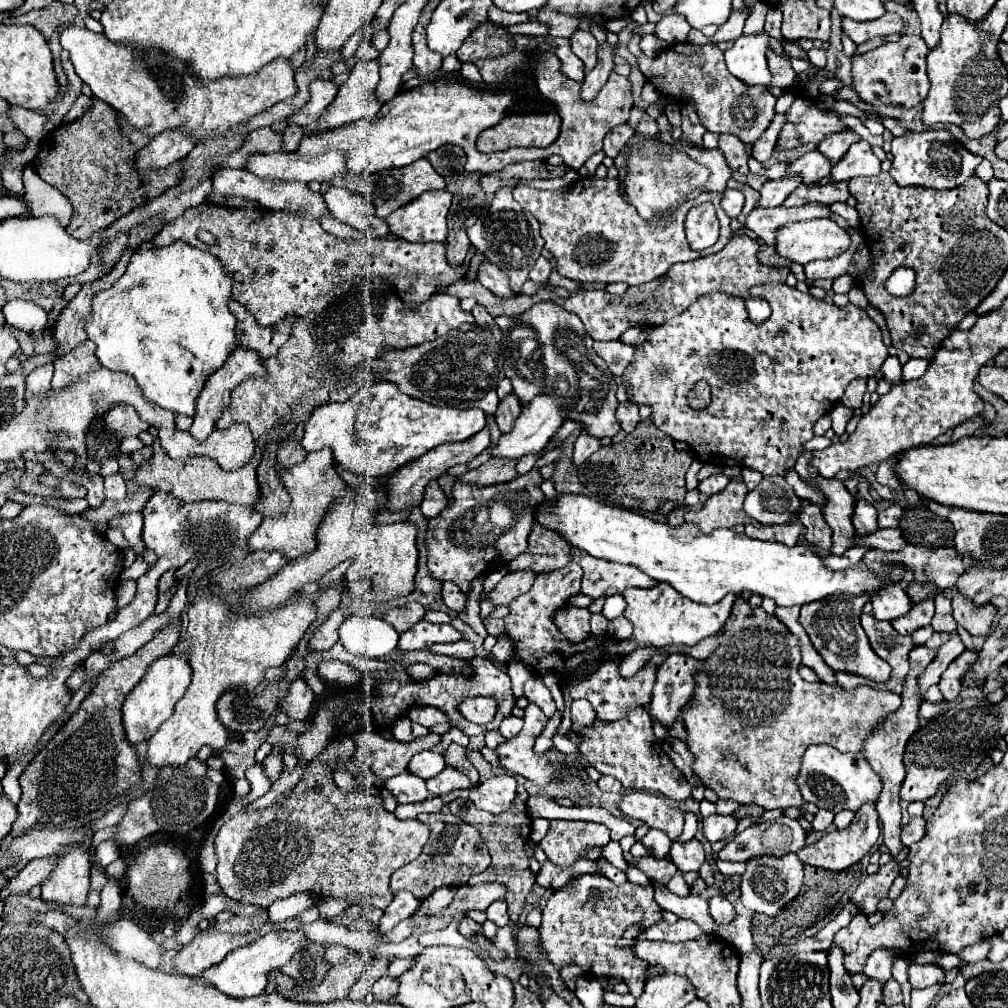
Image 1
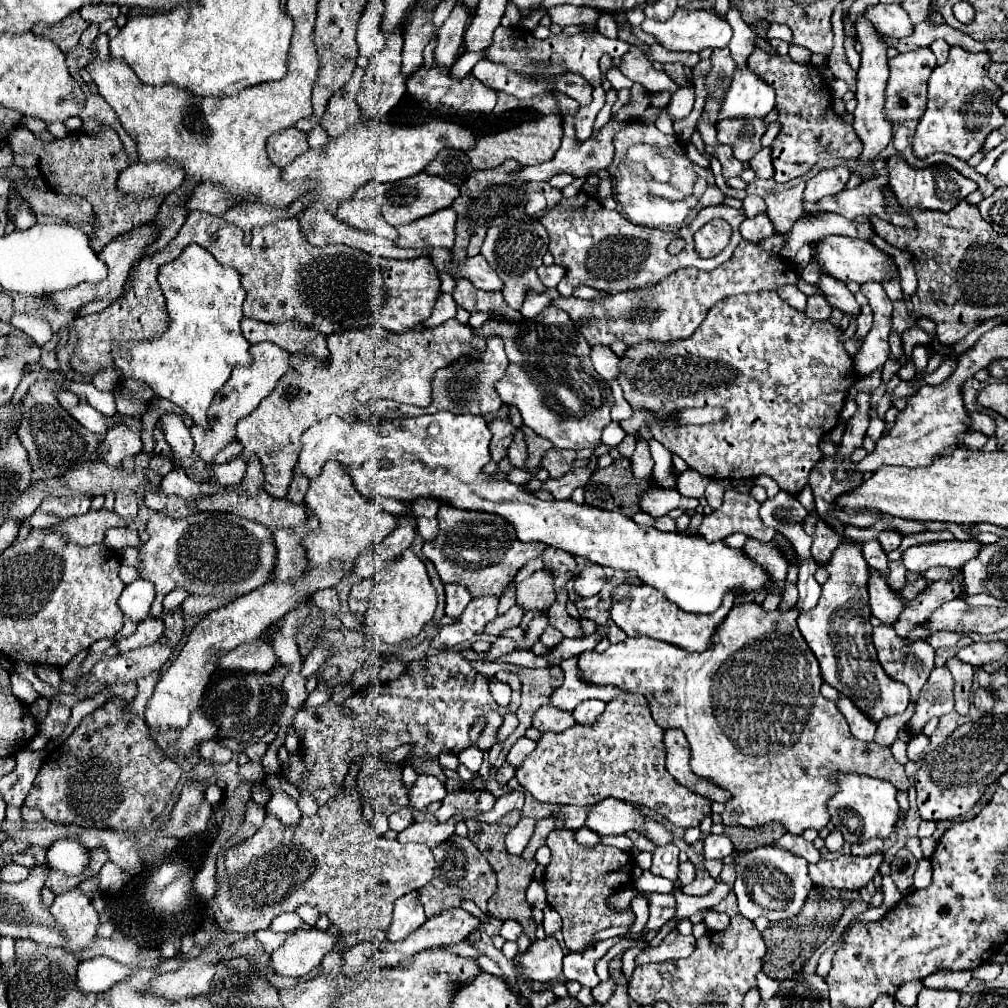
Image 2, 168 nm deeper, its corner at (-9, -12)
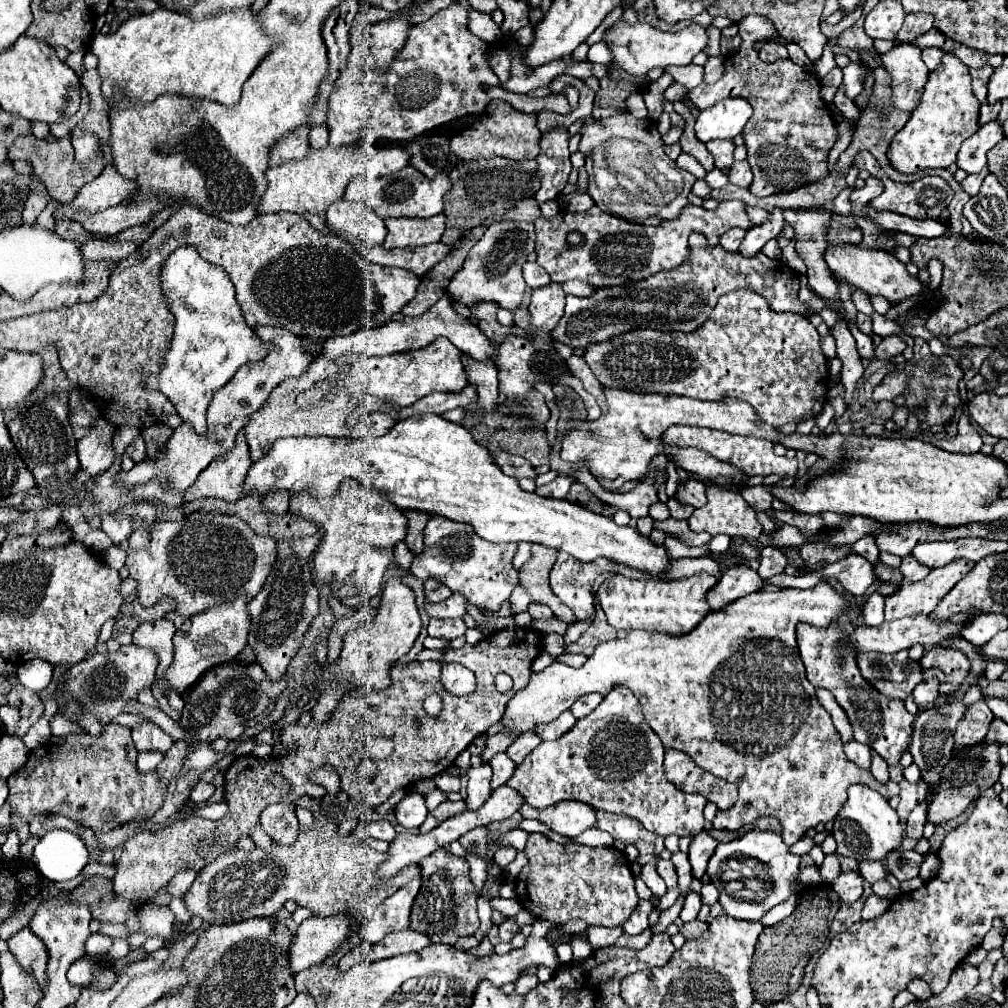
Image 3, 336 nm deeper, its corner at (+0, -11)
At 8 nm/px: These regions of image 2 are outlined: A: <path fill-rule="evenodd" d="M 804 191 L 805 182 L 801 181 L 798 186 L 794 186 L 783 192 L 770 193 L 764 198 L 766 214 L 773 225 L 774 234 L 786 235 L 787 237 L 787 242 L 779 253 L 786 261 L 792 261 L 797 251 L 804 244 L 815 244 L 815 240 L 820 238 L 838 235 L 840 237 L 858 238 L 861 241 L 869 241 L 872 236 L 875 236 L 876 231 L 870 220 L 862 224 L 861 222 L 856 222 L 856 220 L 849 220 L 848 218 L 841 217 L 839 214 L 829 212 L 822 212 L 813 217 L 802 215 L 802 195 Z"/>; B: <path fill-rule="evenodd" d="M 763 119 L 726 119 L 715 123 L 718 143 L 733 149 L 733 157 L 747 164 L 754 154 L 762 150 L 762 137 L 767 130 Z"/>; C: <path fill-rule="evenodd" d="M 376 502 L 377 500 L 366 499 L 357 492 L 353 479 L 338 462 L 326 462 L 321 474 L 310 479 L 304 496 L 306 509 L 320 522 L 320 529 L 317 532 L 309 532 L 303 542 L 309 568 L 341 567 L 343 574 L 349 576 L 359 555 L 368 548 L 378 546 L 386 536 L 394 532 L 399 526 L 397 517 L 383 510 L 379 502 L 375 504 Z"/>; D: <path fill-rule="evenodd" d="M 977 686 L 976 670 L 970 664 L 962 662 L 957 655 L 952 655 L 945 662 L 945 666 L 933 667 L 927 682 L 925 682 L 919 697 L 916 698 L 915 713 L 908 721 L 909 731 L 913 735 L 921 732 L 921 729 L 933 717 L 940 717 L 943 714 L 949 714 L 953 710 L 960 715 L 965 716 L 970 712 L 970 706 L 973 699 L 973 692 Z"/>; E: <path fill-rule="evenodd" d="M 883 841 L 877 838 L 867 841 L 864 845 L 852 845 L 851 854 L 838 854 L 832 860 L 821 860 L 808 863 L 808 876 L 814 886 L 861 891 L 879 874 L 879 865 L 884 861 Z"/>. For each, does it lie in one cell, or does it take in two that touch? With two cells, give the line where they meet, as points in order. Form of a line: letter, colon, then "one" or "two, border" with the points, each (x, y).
A: two, border (802, 215), (793, 225), (786, 234)
B: one
C: one
D: two, border (945, 665), (954, 681), (954, 709)
E: two, border (852, 852), (854, 855), (861, 856), (870, 856), (874, 853), (883, 855)

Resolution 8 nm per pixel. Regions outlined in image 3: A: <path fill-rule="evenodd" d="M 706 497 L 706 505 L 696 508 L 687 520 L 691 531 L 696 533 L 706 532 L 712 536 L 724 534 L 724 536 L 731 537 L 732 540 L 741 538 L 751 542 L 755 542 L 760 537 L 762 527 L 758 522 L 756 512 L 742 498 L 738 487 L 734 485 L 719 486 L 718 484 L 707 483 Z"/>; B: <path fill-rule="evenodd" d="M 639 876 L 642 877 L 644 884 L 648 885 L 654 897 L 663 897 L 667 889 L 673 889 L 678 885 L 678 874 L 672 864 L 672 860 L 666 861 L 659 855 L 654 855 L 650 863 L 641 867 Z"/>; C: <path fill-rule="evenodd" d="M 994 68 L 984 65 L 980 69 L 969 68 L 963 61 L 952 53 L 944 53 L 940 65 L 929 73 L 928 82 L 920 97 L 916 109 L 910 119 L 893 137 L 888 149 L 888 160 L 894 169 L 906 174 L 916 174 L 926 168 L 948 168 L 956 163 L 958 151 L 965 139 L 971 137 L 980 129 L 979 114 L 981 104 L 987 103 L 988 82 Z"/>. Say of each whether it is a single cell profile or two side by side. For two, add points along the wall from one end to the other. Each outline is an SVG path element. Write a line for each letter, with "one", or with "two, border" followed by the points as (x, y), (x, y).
A: one
B: two, border (660, 858), (655, 865), (656, 872), (667, 888)
C: two, border (970, 68), (971, 87), (973, 94), (980, 104)

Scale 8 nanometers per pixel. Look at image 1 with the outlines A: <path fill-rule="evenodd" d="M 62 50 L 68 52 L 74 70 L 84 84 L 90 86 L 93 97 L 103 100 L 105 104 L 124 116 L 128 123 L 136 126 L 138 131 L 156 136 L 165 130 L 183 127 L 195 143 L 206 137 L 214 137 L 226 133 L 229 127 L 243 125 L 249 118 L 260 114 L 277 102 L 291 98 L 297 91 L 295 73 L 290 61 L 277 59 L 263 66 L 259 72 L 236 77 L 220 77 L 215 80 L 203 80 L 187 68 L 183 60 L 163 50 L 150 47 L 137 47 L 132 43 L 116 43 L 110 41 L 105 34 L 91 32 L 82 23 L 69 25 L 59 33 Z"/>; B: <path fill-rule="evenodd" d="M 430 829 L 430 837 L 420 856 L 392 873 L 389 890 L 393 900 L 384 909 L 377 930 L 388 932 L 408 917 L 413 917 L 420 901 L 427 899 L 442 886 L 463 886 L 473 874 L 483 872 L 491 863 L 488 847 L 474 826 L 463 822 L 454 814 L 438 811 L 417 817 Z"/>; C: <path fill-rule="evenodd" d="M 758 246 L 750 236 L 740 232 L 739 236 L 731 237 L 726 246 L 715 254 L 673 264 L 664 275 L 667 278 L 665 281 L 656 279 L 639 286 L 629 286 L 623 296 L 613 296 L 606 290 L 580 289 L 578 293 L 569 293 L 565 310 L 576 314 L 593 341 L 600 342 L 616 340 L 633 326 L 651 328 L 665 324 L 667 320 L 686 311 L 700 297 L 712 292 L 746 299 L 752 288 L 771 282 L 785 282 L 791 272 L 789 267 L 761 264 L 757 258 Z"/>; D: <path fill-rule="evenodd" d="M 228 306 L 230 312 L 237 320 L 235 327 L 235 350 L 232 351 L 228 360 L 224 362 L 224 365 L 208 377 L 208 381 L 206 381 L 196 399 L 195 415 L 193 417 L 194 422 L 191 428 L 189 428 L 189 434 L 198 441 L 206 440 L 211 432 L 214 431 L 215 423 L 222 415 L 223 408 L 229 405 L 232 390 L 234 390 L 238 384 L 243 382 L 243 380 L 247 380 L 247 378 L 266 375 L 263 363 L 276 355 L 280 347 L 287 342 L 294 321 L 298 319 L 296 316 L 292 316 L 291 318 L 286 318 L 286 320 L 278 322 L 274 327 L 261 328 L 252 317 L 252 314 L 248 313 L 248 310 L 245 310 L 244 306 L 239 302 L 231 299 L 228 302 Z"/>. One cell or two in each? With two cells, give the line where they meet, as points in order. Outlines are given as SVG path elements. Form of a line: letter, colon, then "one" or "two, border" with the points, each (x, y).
A: one
B: two, border (393, 895), (397, 891), (407, 890), (421, 900)
C: one
D: two, border (235, 349), (251, 349), (263, 362)

